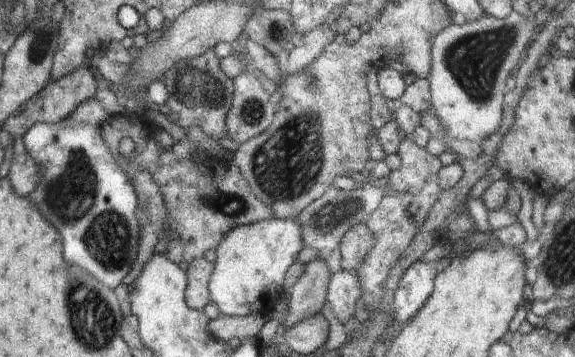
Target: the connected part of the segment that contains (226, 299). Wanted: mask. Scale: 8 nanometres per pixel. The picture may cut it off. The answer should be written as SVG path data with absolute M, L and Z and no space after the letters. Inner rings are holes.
M272 217L224 231L215 250L217 258L208 281L211 301L222 315L244 317L260 312L269 316L286 293L286 273L303 246L302 227L297 219L282 221Z

